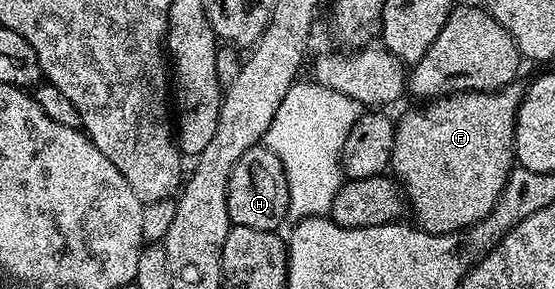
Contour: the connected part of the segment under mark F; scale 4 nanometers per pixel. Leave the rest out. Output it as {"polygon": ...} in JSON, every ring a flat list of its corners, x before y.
{"polygon":[[511,83,502,89,488,93,452,93,448,97,439,97,431,100,427,109,410,109,402,118,397,118,394,127,394,150,390,160,390,169,399,186,404,190,408,198,408,209,414,212,413,224,425,233,461,233,462,230,480,223,496,207,496,203,502,194,504,183,508,179,510,170,515,168,516,158,514,155,514,124,518,118,518,108,522,102,523,86]]}

